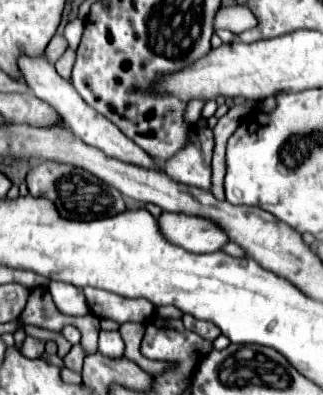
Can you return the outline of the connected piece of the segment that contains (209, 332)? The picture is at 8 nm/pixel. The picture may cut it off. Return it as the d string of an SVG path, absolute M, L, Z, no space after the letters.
M183 314L181 320L183 320L187 330L197 332L201 338L205 338L209 342L213 342L219 336L219 328L215 324L209 324L209 322L203 322L203 320L195 320L193 316L187 316L187 314Z

